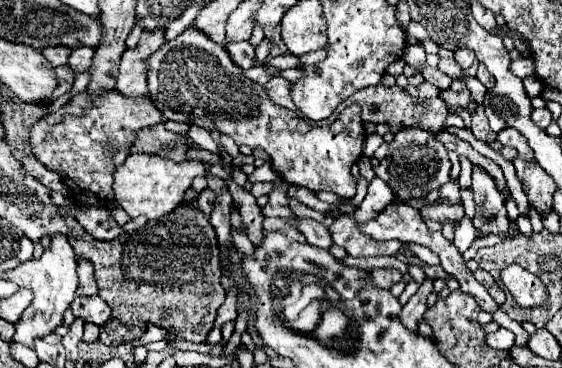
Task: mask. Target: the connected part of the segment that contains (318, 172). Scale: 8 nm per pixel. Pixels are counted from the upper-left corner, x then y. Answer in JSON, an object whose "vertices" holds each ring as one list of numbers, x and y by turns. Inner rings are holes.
{"vertices":[[193,25,155,51,151,59,147,59,147,65,149,95,163,119,195,123,207,131,229,135,237,145,267,151,273,169,287,183,303,185,313,193,331,191,345,199,355,195,351,165,359,161,365,145,365,129,357,103,349,105,335,123,327,127,311,125,287,107,271,103,271,99,267,99,267,89,247,79,243,71,235,67,225,47,211,41,207,33],[293,135,299,135,299,139]]}

